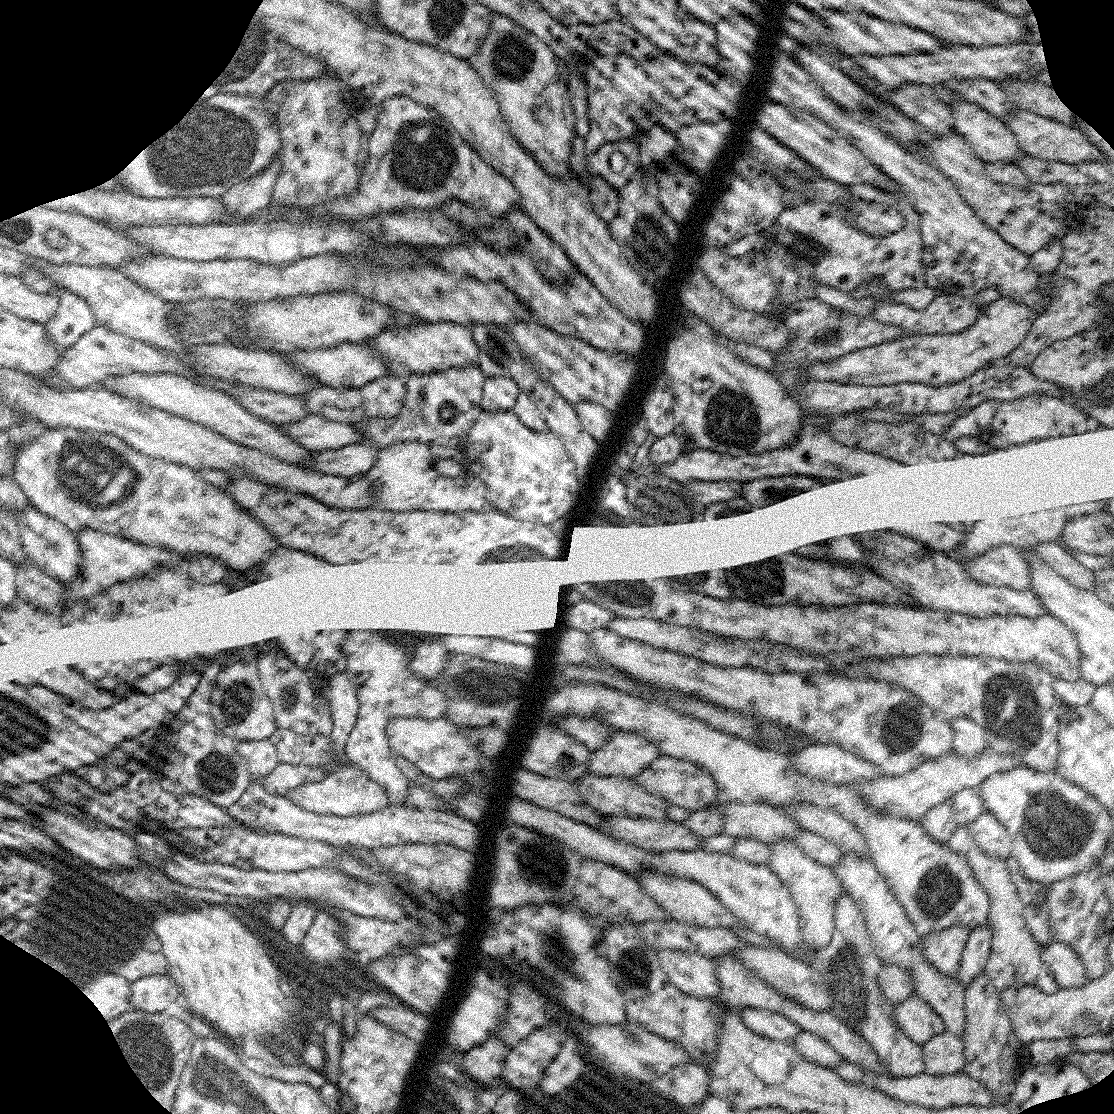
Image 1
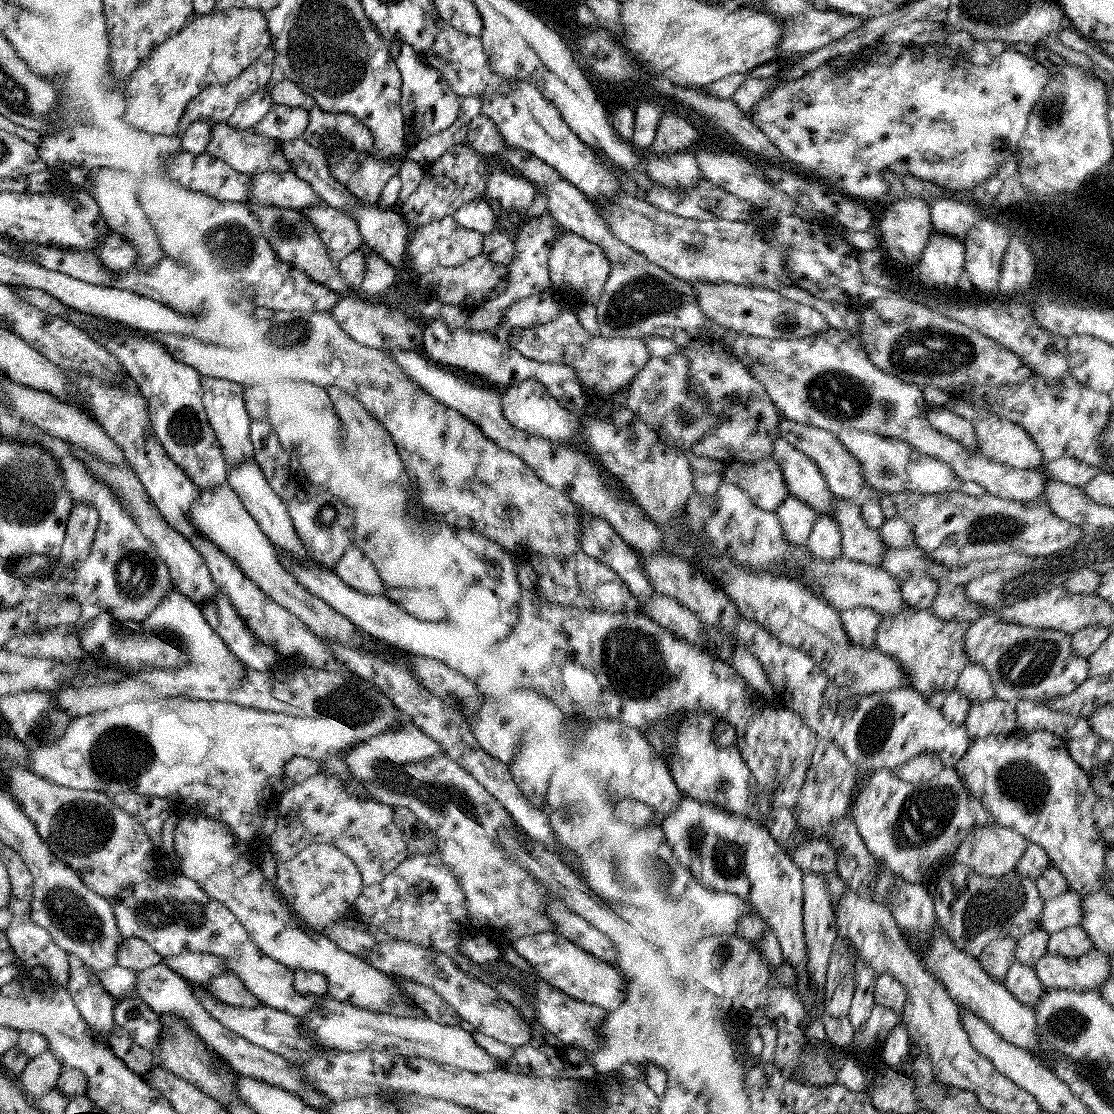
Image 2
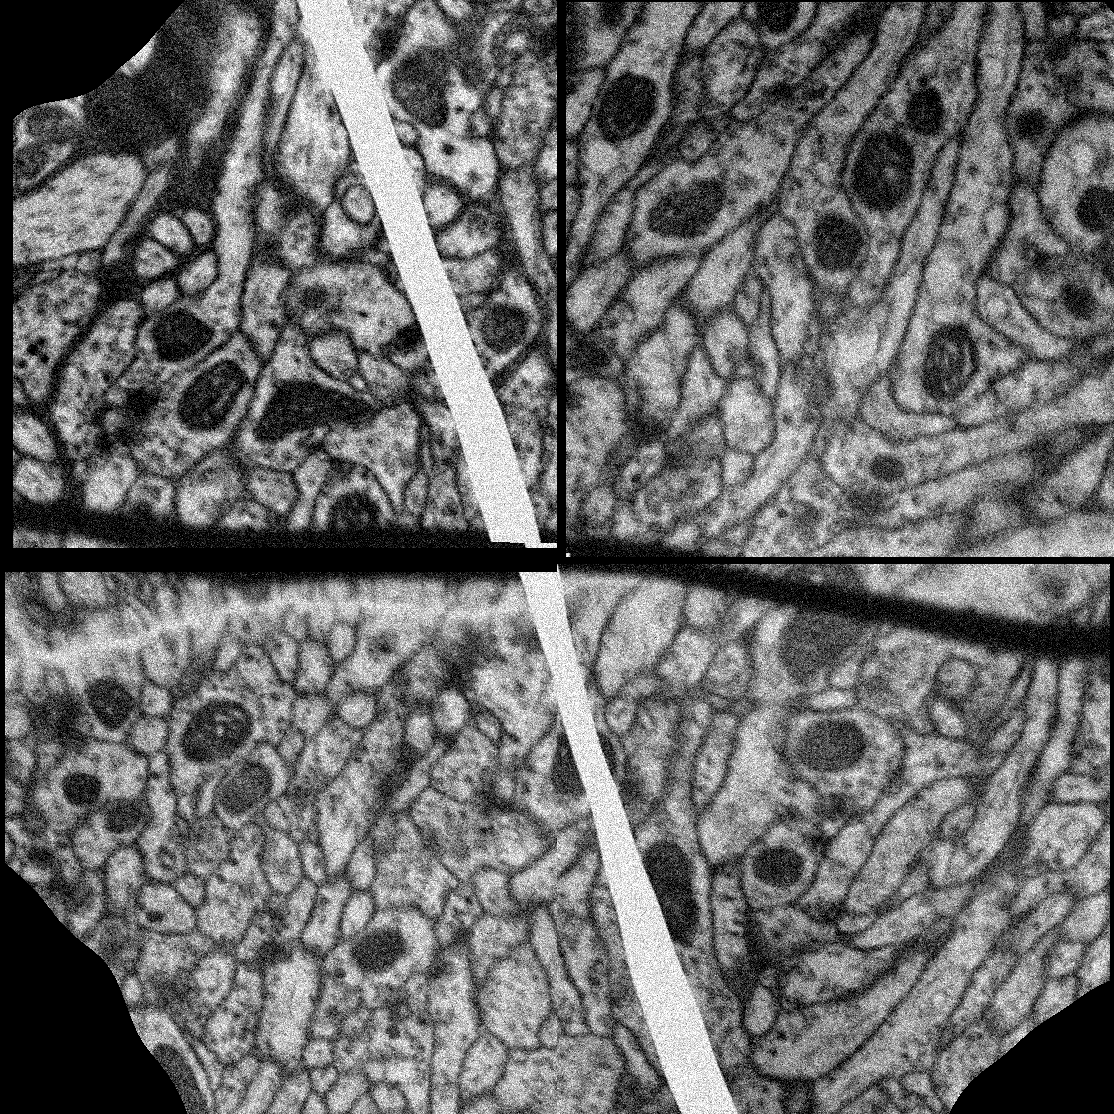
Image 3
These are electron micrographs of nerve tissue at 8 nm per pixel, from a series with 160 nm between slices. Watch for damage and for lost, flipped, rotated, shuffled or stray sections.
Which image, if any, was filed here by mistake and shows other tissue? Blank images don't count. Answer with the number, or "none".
none

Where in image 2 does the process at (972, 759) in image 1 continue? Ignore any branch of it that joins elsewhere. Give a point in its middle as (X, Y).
(931, 653)

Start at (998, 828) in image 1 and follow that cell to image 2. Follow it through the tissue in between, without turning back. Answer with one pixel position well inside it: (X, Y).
(990, 717)

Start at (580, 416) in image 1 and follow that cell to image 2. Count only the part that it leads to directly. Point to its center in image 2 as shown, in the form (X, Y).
(609, 762)

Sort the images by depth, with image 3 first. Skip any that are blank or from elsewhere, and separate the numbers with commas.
3, 2, 1

